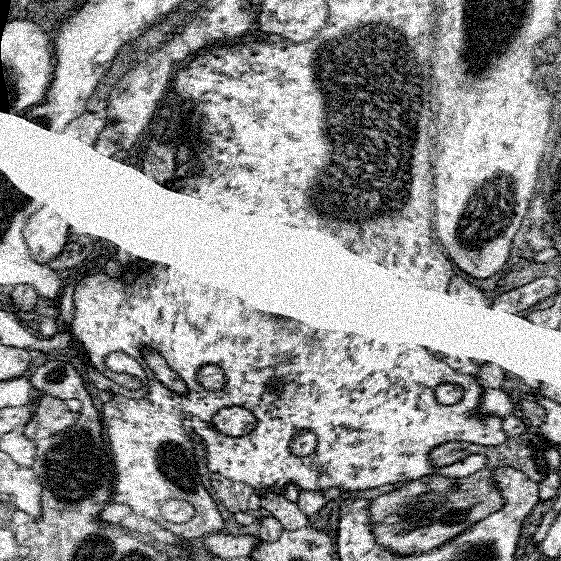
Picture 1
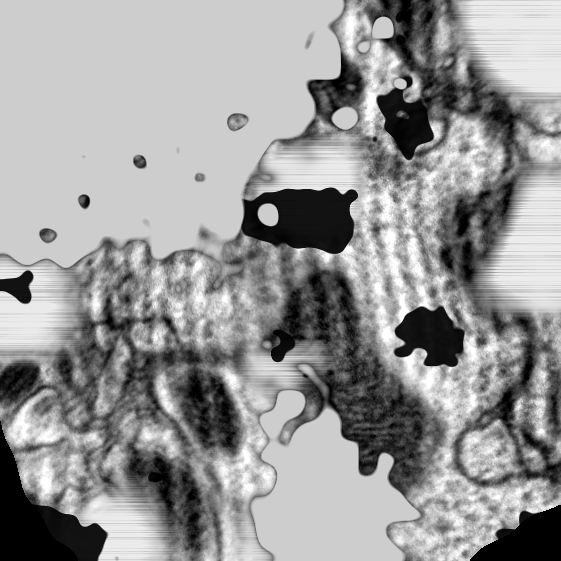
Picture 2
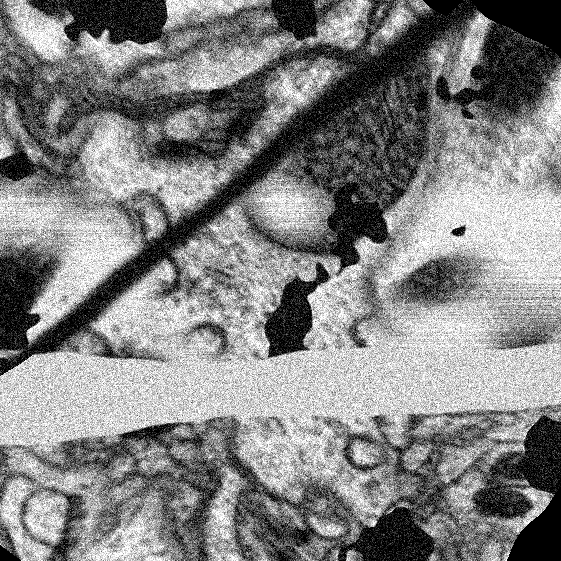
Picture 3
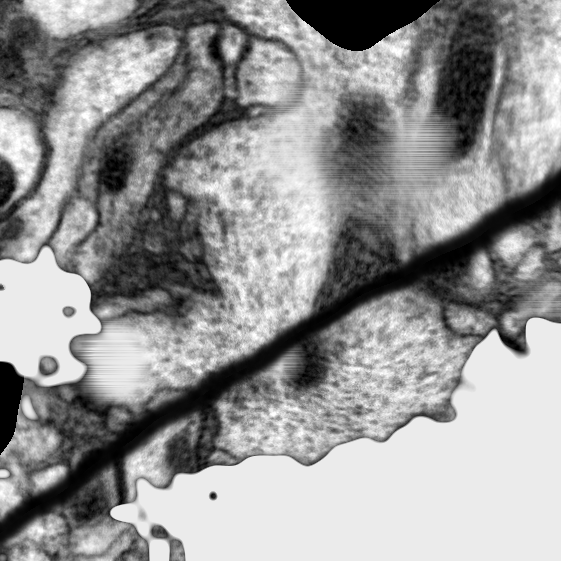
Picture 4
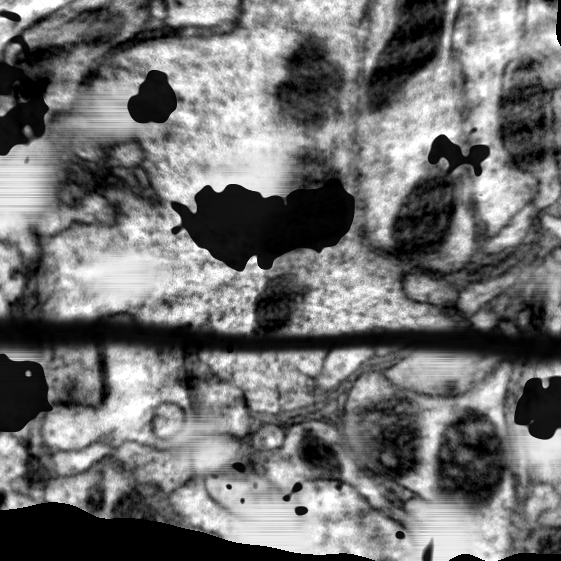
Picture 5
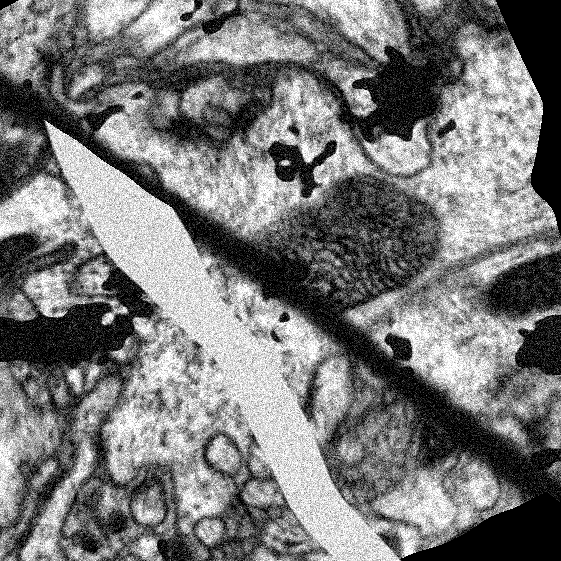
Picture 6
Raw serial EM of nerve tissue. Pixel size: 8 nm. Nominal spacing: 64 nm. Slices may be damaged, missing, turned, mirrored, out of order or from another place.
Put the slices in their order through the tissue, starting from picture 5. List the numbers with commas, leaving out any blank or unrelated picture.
5, 4, 2, 1, 3, 6

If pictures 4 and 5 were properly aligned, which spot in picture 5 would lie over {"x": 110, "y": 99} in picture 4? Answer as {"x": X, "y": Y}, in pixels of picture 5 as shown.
{"x": 27, "y": 13}

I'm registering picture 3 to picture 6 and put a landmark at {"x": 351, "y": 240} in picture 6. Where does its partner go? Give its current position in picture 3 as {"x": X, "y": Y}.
{"x": 361, "y": 120}

